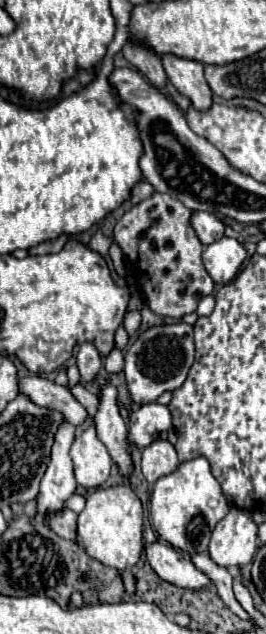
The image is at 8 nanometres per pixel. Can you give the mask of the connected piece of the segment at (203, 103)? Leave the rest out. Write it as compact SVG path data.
M161 54L163 68L173 86L191 100L197 110L207 110L211 100L211 88L203 78L203 64L197 60L179 58L175 54Z

